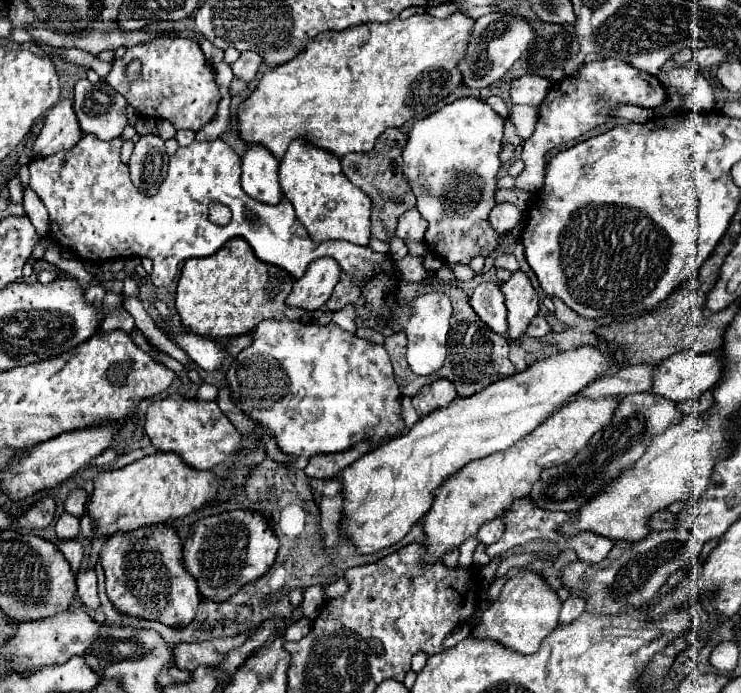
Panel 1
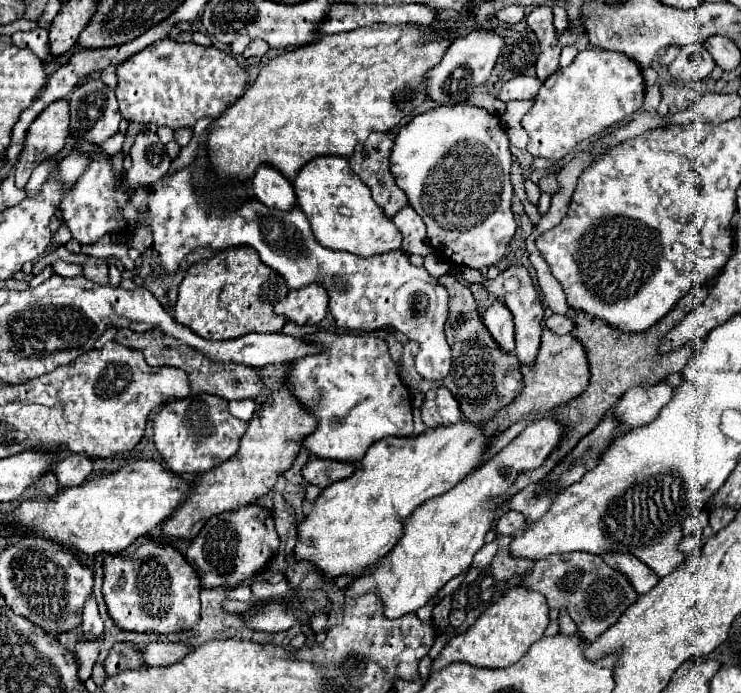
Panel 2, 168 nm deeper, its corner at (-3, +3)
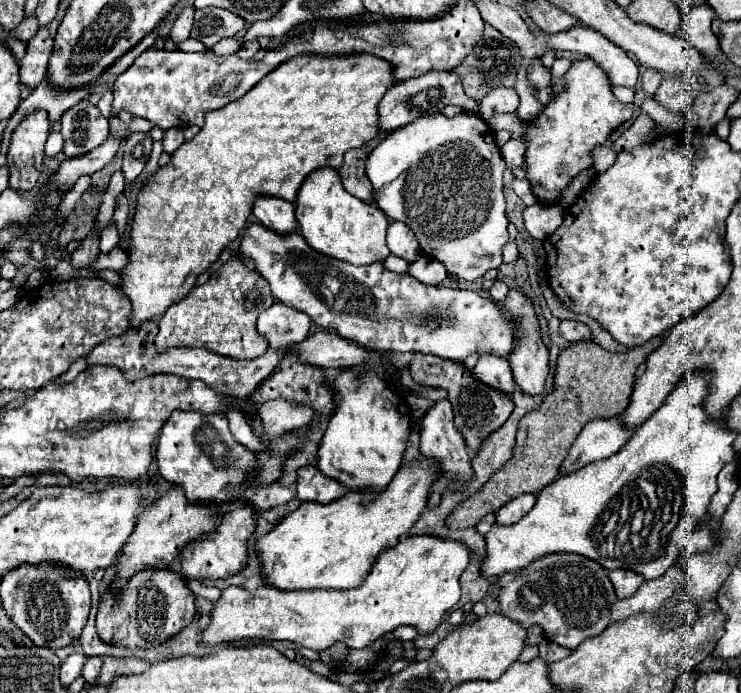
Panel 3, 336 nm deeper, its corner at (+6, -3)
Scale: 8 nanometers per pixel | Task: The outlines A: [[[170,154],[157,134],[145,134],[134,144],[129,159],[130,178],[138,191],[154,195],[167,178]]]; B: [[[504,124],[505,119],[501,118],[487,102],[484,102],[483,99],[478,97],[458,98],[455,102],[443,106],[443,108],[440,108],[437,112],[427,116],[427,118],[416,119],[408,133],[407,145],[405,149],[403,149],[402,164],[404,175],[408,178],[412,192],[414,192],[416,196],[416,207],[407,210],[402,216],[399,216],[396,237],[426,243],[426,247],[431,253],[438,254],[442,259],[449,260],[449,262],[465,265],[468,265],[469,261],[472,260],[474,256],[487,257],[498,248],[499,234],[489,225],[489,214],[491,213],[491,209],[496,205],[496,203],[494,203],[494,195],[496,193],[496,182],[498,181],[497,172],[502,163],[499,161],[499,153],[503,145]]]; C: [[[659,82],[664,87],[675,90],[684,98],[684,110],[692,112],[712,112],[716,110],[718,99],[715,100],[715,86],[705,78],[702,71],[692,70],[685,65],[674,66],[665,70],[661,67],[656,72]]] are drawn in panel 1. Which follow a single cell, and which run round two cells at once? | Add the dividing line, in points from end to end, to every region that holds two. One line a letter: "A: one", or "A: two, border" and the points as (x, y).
A: one
B: two, border (416, 207), (420, 215), (427, 222), (423, 236), (424, 242)
C: one

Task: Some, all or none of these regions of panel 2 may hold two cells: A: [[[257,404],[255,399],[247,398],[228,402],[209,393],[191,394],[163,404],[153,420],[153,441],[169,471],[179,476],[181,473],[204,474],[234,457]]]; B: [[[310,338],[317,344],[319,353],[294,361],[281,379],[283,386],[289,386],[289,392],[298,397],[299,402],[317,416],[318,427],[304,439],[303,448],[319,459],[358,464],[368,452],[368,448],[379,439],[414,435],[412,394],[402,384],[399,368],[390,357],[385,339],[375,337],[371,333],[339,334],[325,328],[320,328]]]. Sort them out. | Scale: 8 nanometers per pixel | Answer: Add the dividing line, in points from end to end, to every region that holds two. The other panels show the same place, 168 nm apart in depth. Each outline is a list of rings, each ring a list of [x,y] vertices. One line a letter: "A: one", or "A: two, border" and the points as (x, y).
A: two, border (229, 402), (227, 409), (234, 416), (246, 422)
B: one

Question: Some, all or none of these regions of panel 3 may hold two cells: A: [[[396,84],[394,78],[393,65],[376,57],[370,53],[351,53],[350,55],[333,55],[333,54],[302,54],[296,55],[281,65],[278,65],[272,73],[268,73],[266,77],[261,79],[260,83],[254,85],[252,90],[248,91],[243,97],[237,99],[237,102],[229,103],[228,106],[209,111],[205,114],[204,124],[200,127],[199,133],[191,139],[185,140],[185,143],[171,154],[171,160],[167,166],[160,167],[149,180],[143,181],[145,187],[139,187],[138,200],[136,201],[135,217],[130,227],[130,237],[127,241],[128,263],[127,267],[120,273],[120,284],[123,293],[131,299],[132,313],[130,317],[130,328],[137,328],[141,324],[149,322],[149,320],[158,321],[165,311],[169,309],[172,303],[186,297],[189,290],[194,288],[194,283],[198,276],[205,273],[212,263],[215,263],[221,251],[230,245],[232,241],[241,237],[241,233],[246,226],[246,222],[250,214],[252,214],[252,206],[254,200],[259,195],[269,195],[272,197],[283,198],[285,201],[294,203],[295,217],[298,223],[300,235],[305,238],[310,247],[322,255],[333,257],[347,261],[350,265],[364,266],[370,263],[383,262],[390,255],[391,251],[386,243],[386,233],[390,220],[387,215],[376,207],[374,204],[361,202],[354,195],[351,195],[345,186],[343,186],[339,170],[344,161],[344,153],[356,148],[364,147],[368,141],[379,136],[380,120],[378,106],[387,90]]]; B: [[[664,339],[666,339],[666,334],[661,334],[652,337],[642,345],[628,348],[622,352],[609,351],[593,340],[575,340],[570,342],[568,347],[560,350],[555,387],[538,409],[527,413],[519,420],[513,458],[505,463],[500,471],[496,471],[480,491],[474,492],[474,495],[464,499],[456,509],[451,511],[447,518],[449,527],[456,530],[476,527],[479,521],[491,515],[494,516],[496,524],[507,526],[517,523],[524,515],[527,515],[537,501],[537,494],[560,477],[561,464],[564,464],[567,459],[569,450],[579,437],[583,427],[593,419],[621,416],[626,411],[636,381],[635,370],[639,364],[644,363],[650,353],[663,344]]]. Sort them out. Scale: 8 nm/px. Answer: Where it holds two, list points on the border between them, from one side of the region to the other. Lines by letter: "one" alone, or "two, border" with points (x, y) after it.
A: two, border (338, 171), (331, 166), (322, 166), (313, 170), (297, 189), (294, 202)
B: two, border (536, 495), (526, 493), (512, 498), (494, 515)

